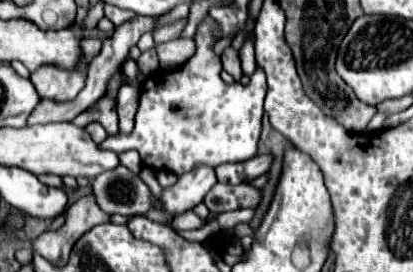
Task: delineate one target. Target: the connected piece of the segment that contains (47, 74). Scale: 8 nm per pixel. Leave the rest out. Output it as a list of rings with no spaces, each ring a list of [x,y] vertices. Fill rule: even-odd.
[[[82,55],[82,61],[76,65],[76,69],[56,69],[56,65],[42,65],[30,75],[30,81],[42,99],[70,101],[84,89],[86,69],[88,59]]]

